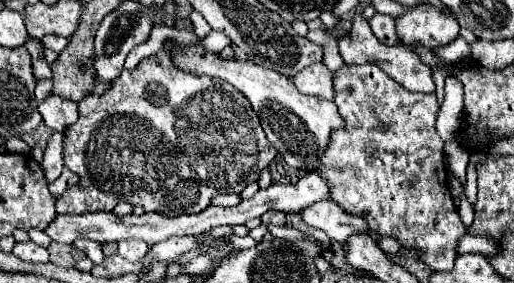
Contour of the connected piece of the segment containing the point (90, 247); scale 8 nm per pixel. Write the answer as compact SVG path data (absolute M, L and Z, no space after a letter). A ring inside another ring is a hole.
M79 238L73 243L76 248L83 250L87 257L95 264L101 264L104 259L104 254L101 249L101 244L89 239Z

